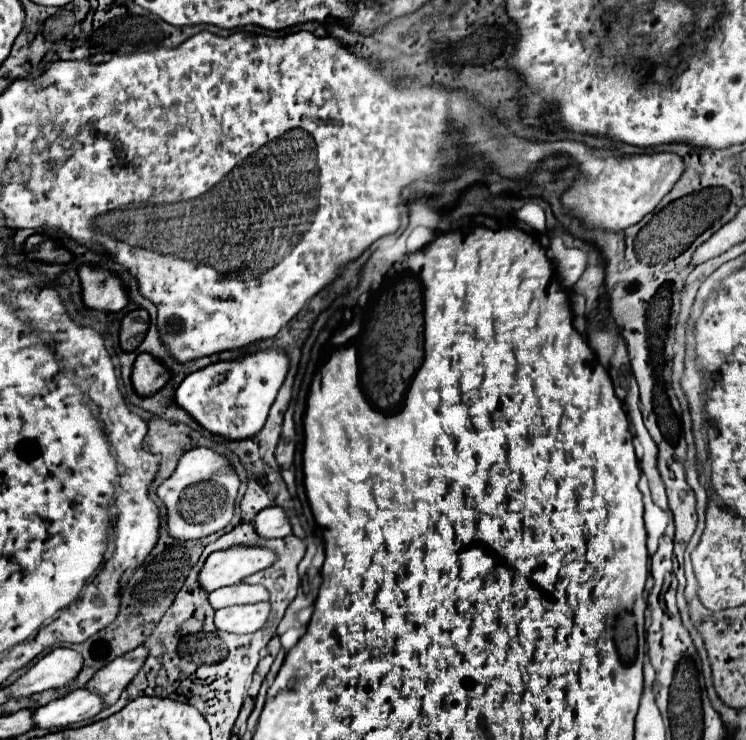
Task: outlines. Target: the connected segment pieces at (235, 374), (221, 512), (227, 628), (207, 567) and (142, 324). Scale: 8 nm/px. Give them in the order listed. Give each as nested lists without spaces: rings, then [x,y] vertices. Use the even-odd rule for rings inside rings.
[[[282,346],[258,350],[242,356],[240,360],[216,362],[184,378],[176,390],[176,404],[214,434],[230,440],[250,438],[254,432],[262,430],[288,368],[290,358]]]
[[[198,446],[186,452],[174,474],[158,488],[158,496],[168,508],[168,528],[174,538],[198,540],[218,530],[224,530],[232,516],[240,488],[240,476],[228,458],[212,448]]]
[[[268,602],[228,606],[228,608],[216,610],[214,622],[224,632],[250,634],[250,632],[256,632],[264,626],[268,614],[270,614],[270,604]]]
[[[238,544],[226,550],[212,552],[200,572],[200,584],[206,592],[214,592],[224,586],[242,582],[246,576],[270,568],[278,560],[278,554],[270,548]]]
[[[134,310],[122,320],[122,330],[120,330],[120,346],[126,352],[132,352],[140,346],[144,340],[146,332],[150,326],[150,316],[146,310]]]

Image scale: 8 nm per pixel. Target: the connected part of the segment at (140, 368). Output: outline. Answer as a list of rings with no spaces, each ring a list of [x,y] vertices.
[[[138,354],[134,372],[132,372],[132,384],[140,396],[152,396],[160,388],[166,386],[170,380],[168,368],[152,354]]]

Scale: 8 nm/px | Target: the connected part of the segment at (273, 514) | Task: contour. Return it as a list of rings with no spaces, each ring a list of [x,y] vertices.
[[[268,506],[254,518],[256,532],[264,538],[278,538],[292,534],[292,526],[288,514],[282,506]]]

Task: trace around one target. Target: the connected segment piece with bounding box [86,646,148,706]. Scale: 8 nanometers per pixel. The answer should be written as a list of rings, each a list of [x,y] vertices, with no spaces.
[[[138,646],[132,652],[126,652],[126,656],[112,660],[106,668],[102,668],[102,672],[96,672],[86,688],[98,690],[100,696],[106,700],[106,706],[112,706],[120,698],[124,688],[132,682],[132,678],[138,674],[142,664],[146,662],[146,656],[146,646]]]

